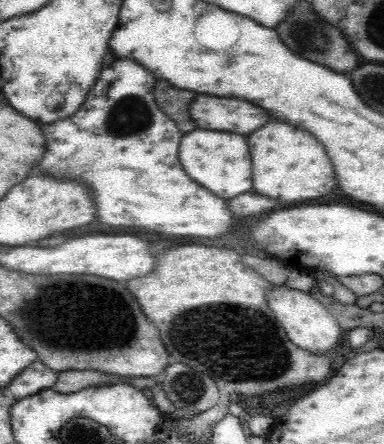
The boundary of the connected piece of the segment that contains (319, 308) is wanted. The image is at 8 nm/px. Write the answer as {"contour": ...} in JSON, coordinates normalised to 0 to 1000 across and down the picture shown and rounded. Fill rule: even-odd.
{"contour":[[[714,646],[698,655],[698,682],[708,700],[719,705],[724,727],[745,741],[750,764],[792,791],[807,791],[818,800],[859,791],[891,759],[891,736],[880,723],[844,696],[833,678],[823,678],[807,660],[797,655],[771,655],[771,651],[740,651],[740,646]]]}

